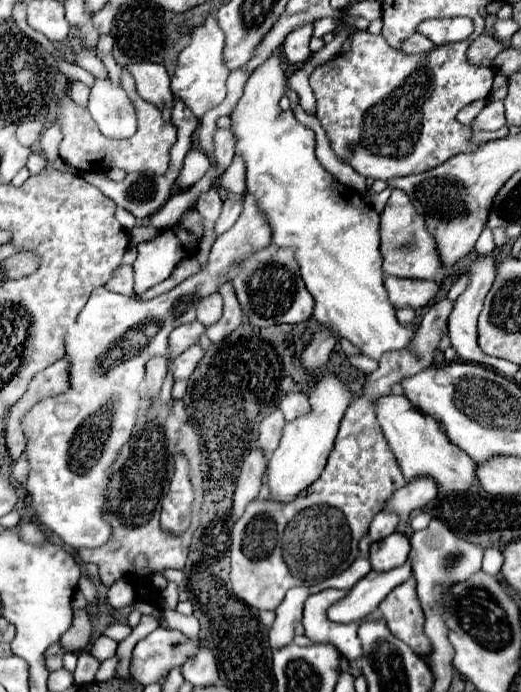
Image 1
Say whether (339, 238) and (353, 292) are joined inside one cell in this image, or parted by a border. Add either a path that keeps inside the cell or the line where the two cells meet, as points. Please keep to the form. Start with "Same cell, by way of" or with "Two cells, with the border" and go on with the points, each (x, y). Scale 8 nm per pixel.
Same cell, by way of (347, 264)

